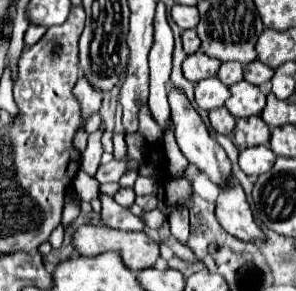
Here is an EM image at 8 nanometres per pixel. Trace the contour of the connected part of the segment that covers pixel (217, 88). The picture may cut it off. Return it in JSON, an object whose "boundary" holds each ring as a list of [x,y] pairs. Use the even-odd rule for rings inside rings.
{"boundary":[[[210,77],[210,79],[202,79],[200,83],[196,83],[196,103],[202,109],[218,109],[226,103],[226,99],[230,97],[230,89],[218,79],[218,77]]]}

